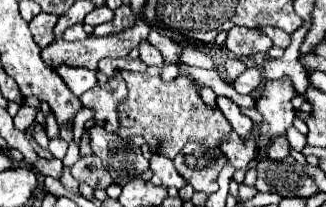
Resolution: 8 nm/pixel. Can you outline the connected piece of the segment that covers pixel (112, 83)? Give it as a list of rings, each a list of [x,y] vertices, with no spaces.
[[[116,73],[116,77],[112,77],[104,87],[94,87],[94,89],[86,91],[80,97],[80,103],[84,107],[94,109],[96,123],[100,123],[104,129],[108,129],[110,133],[114,133],[116,125],[118,125],[116,105],[120,101],[124,101],[126,93],[128,91],[126,91],[124,79],[120,79],[120,73]]]

